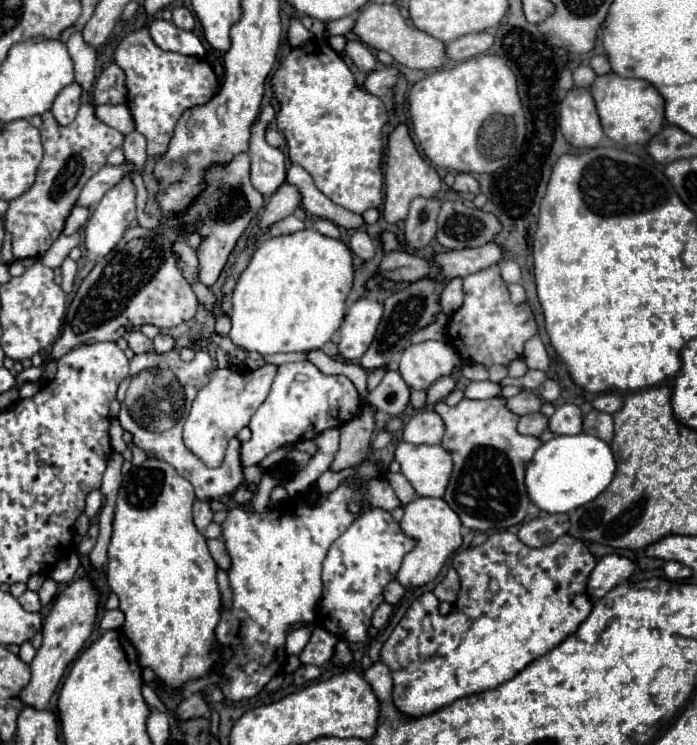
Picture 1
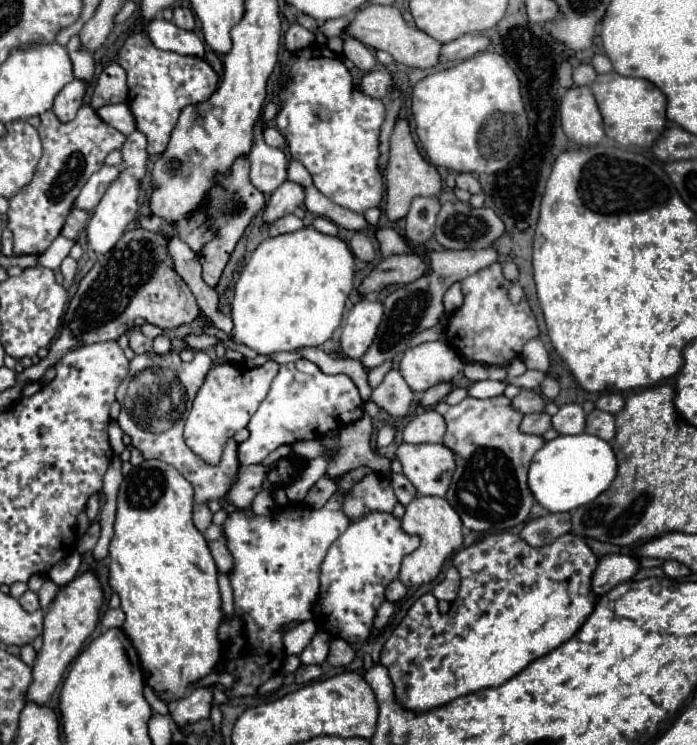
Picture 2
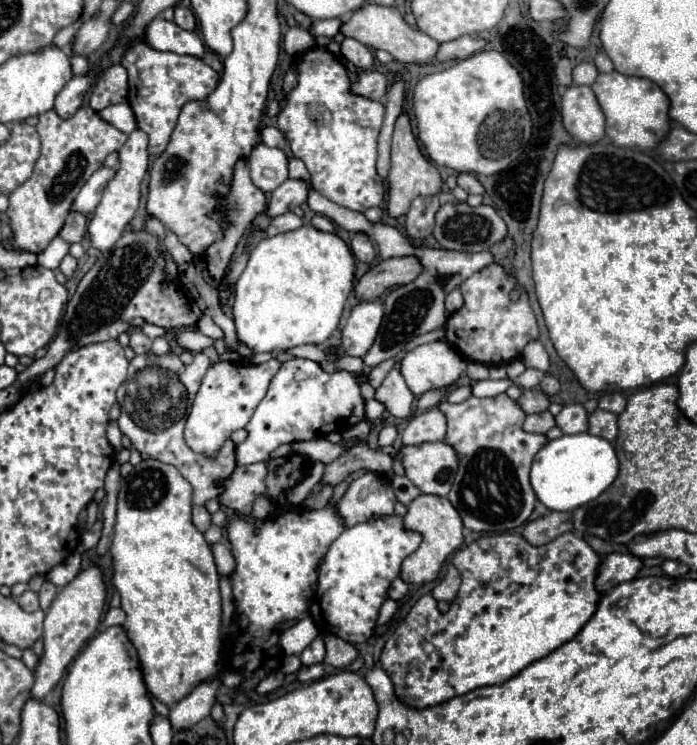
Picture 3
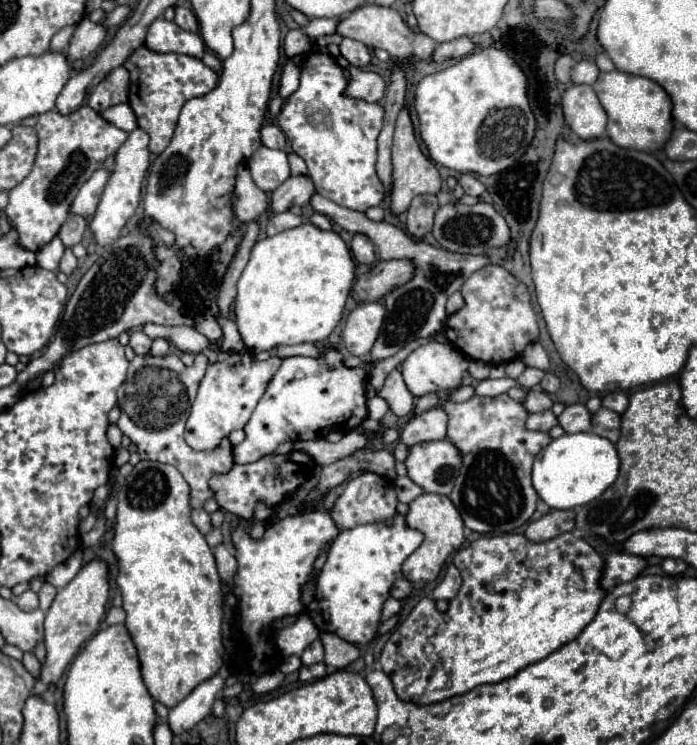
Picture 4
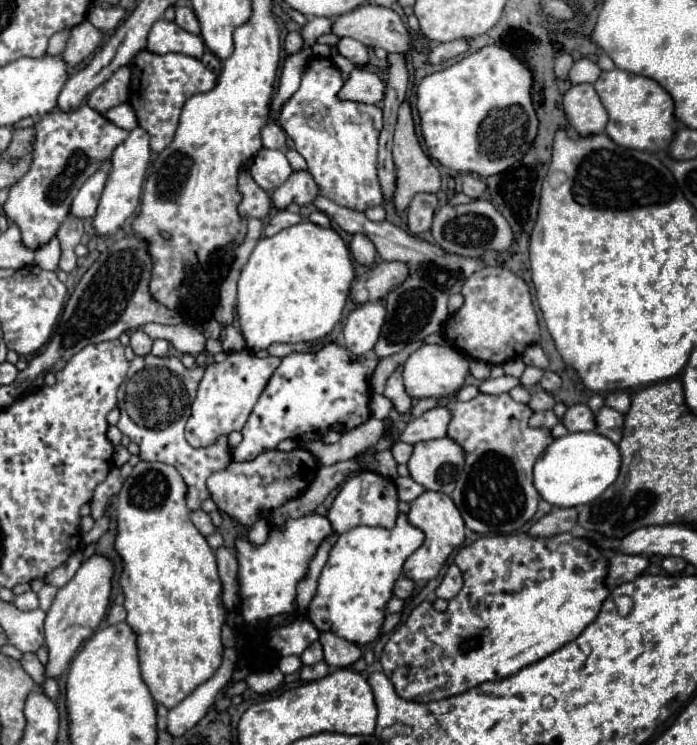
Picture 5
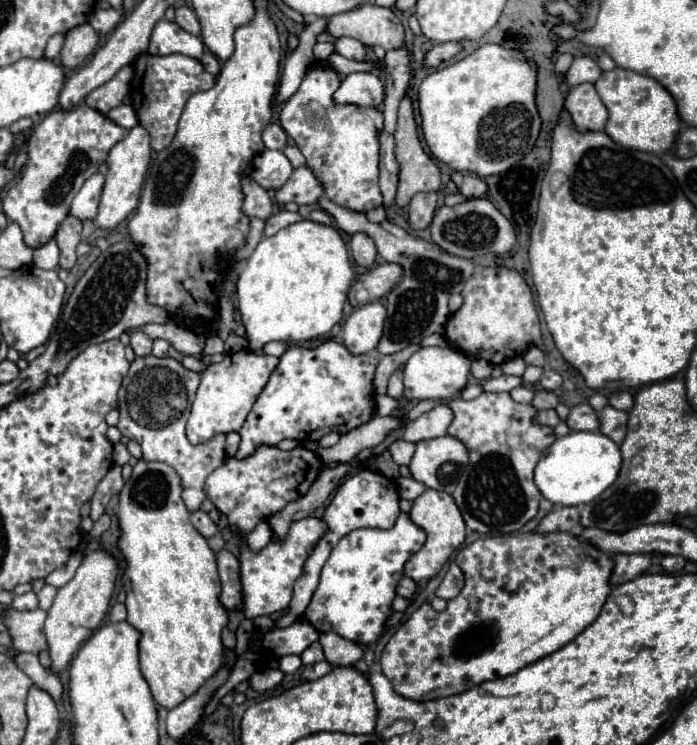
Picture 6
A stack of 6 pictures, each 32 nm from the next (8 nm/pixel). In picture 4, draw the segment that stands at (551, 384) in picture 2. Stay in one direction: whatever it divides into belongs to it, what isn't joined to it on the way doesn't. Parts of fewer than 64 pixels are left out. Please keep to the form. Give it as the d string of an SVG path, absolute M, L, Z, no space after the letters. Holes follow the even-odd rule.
M546 372L546 374L544 374L544 378L542 378L542 382L540 382L540 386L544 388L544 392L554 394L554 392L560 388L560 380L558 380L552 372Z

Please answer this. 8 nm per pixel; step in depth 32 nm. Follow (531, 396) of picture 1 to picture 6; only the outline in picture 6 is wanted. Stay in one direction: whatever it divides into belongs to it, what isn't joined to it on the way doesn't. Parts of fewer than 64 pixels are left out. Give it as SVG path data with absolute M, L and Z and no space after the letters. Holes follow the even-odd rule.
M540 390L536 392L534 400L532 400L532 406L538 408L538 410L548 410L548 408L556 408L558 406L558 396L554 392L548 392L548 390Z

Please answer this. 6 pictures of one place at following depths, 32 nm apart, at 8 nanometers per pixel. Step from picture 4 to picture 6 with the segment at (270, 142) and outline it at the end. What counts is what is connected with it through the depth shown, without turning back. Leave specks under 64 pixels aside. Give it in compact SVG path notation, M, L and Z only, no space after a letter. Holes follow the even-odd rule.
M280 124L266 126L266 130L262 132L262 138L264 138L266 148L270 148L270 150L282 150L288 142L288 136Z

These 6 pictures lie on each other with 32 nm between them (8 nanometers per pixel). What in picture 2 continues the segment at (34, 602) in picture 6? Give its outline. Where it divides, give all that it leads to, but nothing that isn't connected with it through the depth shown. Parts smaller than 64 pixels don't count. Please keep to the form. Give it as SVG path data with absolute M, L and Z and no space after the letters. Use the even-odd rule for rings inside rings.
M26 590L26 592L18 598L18 602L20 602L20 606L22 606L26 612L34 612L34 610L40 608L40 604L38 604L38 594L32 592L32 590Z

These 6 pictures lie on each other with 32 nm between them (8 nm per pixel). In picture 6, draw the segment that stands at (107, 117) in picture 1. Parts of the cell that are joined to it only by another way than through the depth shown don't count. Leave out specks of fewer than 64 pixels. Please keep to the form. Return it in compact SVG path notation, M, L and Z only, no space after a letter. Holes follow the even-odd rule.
M116 106L116 108L112 108L110 112L108 112L108 118L110 120L114 120L116 124L120 124L120 126L124 126L126 130L130 130L132 126L136 126L138 124L138 116L136 116L136 112L134 112L134 108L132 106Z

